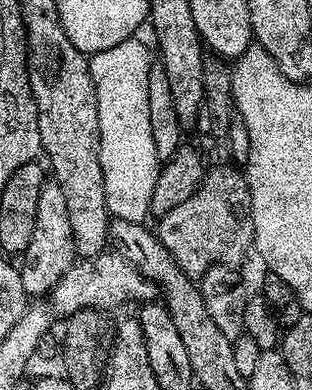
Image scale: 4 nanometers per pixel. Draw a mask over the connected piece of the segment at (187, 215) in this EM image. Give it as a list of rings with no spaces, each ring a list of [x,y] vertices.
[[[218,162],[205,169],[205,176],[202,179],[201,184],[195,190],[190,198],[180,203],[180,206],[176,206],[175,209],[168,210],[160,216],[158,226],[156,225],[157,238],[160,243],[163,244],[165,250],[170,255],[171,259],[174,260],[176,266],[184,272],[184,274],[191,278],[201,278],[201,276],[210,269],[213,264],[229,264],[231,266],[241,265],[241,260],[245,258],[249,252],[252,252],[254,248],[254,219],[252,218],[252,198],[250,197],[250,182],[249,179],[241,167],[235,166],[230,162]]]

